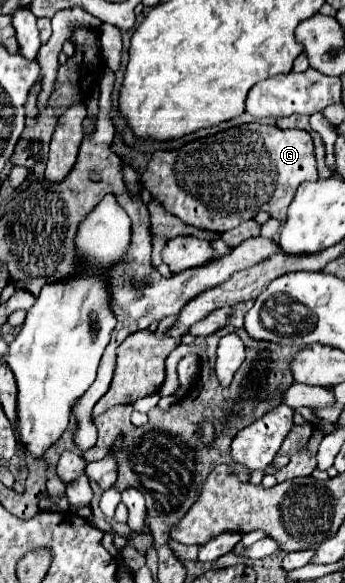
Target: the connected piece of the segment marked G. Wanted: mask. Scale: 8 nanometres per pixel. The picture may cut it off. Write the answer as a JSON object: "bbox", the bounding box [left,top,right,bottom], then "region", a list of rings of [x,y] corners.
{"bbox":[141,123,317,231],"region":[[[245,123],[239,127],[231,127],[217,135],[189,141],[173,151],[155,151],[145,173],[141,175],[143,187],[169,213],[173,213],[187,225],[207,231],[235,229],[243,221],[255,219],[259,211],[267,211],[275,219],[285,221],[287,207],[291,205],[299,183],[315,179],[317,179],[317,165],[309,133],[301,129],[279,129],[275,125],[263,123]]]}

